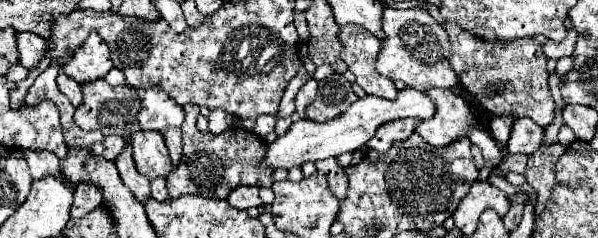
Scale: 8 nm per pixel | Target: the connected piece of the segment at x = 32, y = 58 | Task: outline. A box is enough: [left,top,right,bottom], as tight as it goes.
[16,33,44,69]

